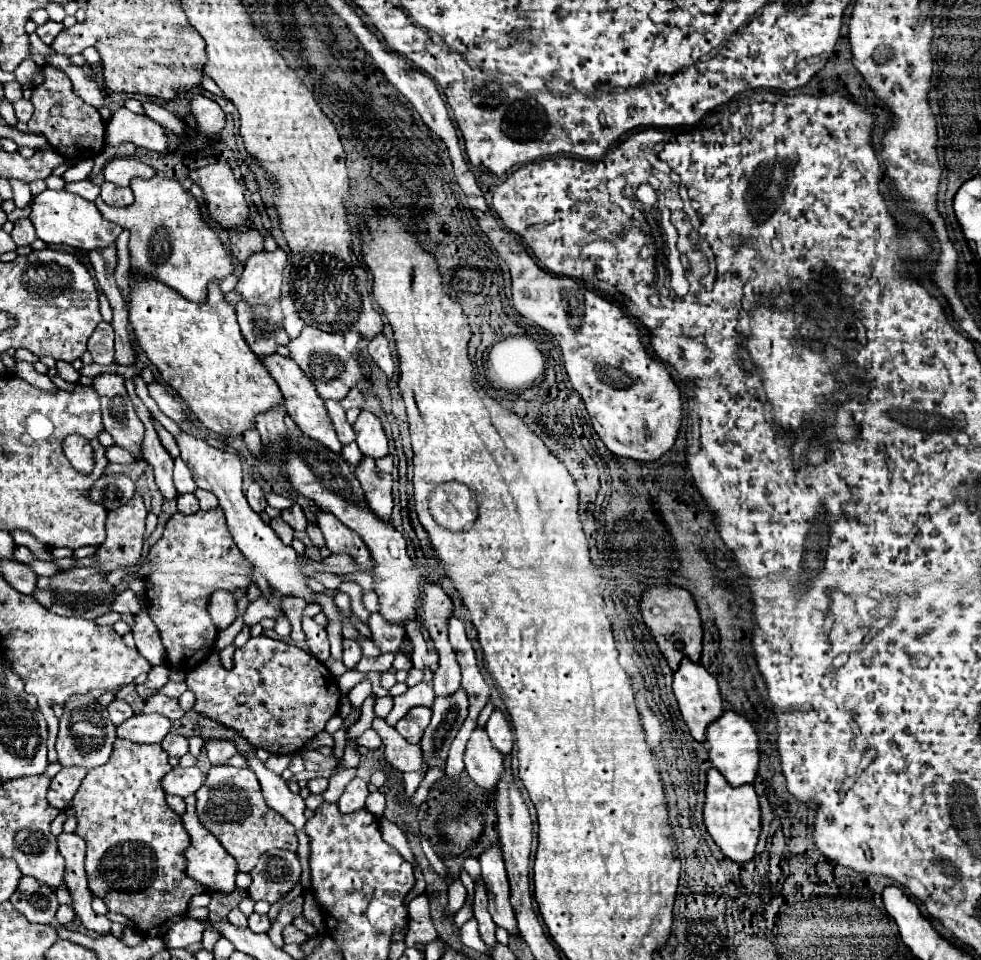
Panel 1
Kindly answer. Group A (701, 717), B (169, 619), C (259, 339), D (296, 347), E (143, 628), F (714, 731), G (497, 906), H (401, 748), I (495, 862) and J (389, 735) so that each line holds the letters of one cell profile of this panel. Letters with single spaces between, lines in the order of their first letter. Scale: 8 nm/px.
A
B
C
D
E
F
G I
H J

